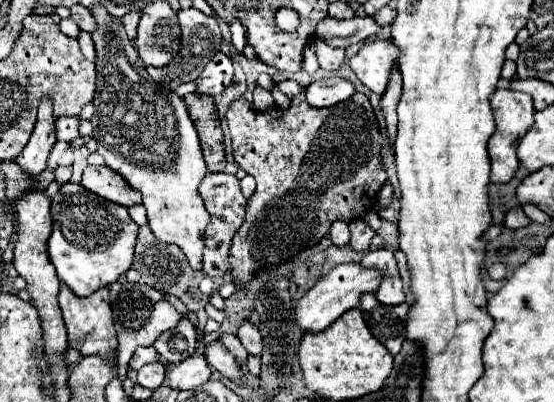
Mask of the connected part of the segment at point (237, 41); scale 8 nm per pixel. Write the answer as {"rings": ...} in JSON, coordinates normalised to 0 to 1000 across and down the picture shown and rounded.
{"rings":[[[422,50],[415,60],[415,80],[419,80],[419,109],[426,124],[440,124],[440,109],[444,109],[444,70],[437,65],[433,50]]]}

